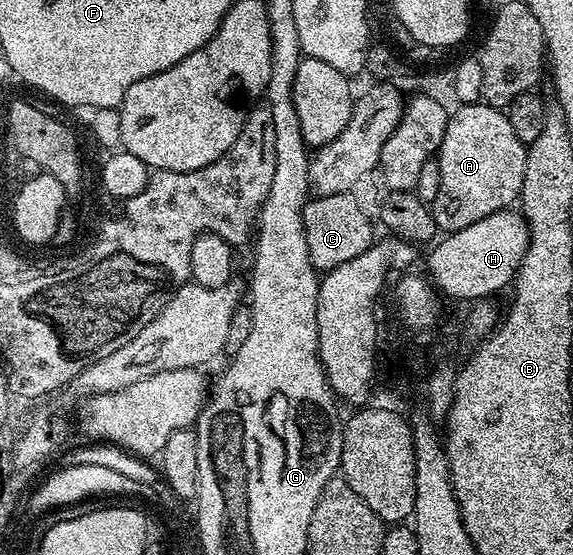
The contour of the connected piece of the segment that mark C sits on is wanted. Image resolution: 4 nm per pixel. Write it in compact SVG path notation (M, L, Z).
M351 192L315 196L308 199L303 211L305 242L309 246L311 264L320 273L326 273L351 258L357 258L373 243L371 220L359 200Z

